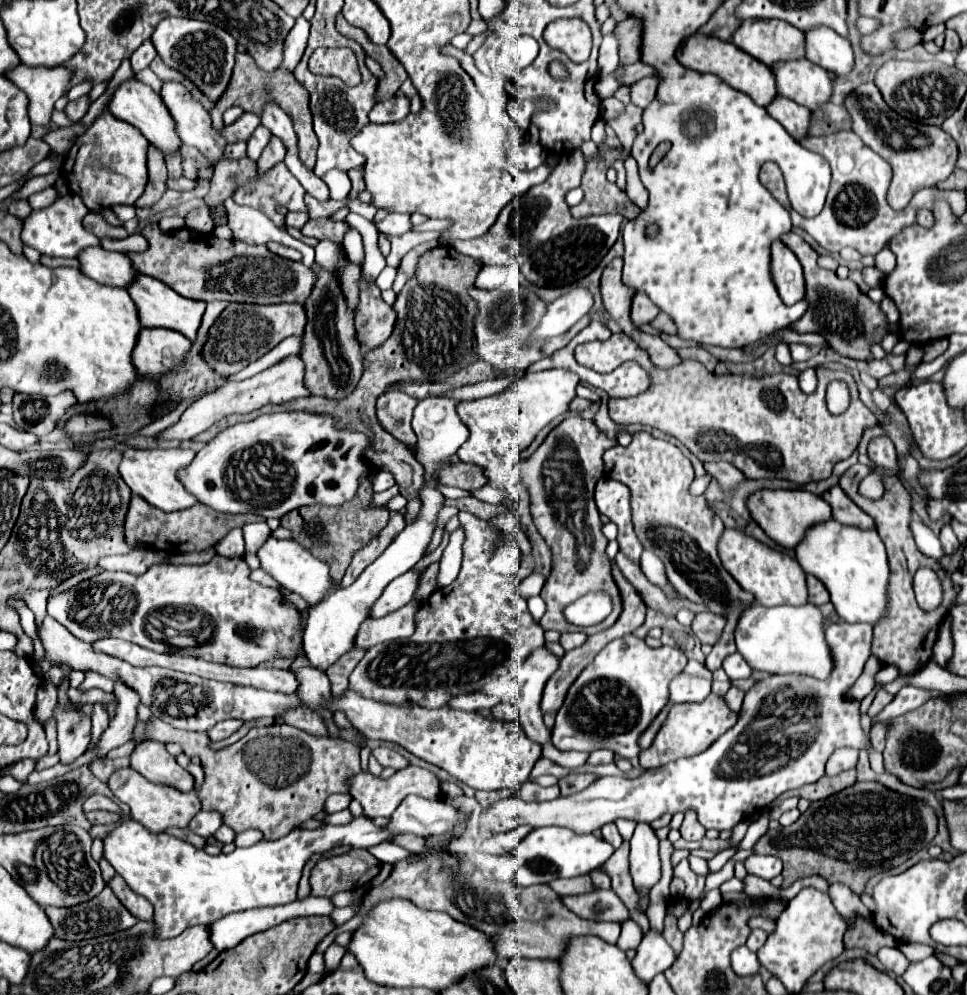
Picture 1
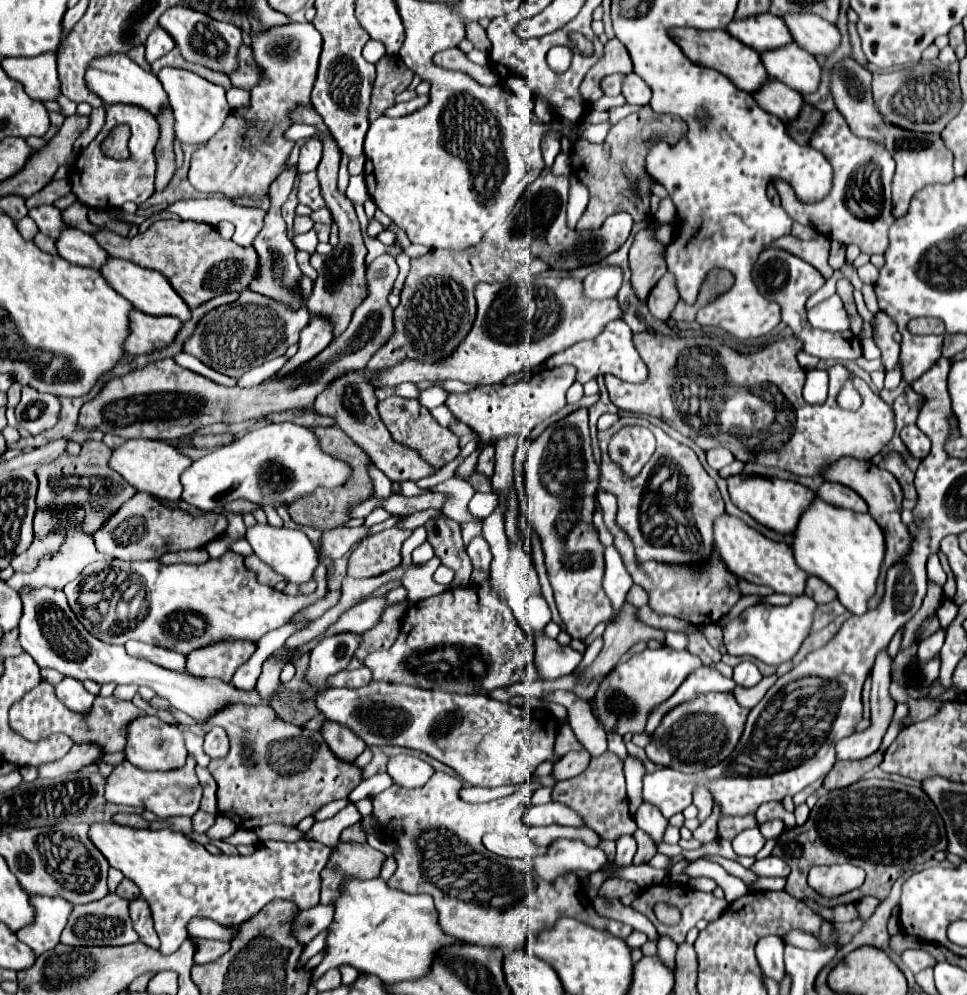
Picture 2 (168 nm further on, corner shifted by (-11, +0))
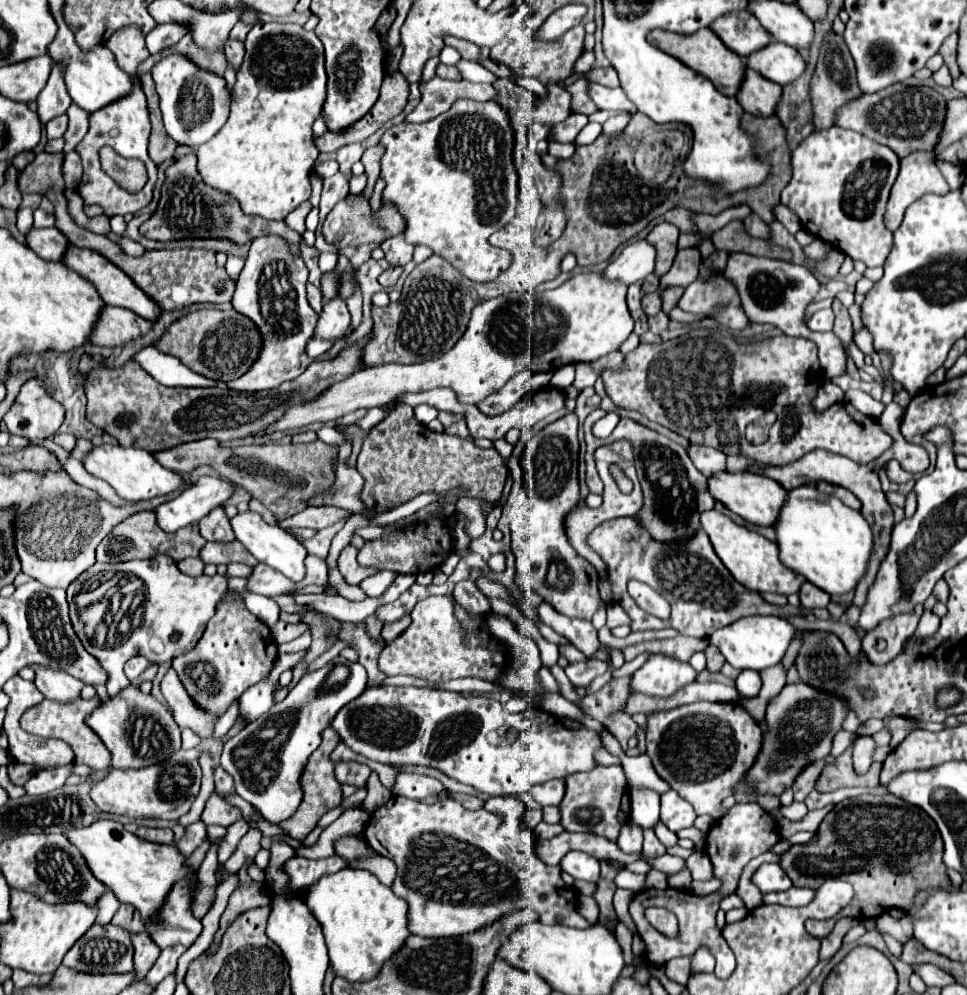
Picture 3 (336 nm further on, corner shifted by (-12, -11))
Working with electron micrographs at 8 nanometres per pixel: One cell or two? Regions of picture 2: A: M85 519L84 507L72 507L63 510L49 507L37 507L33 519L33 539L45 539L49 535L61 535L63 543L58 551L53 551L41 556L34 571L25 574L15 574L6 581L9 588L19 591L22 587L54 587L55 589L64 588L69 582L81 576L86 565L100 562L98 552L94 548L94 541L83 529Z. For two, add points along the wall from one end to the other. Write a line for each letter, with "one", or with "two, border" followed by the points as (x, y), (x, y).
A: one

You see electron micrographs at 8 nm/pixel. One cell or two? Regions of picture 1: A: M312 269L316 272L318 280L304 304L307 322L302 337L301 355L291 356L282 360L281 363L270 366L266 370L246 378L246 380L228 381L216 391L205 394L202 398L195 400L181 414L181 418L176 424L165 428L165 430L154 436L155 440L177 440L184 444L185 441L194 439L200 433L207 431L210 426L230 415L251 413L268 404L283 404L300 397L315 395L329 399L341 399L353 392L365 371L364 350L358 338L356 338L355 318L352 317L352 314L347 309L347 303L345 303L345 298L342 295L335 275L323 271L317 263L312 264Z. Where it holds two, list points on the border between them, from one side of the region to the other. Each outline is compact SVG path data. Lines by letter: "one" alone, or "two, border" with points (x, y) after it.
A: two, border (300, 356), (304, 363), (304, 385), (312, 394)

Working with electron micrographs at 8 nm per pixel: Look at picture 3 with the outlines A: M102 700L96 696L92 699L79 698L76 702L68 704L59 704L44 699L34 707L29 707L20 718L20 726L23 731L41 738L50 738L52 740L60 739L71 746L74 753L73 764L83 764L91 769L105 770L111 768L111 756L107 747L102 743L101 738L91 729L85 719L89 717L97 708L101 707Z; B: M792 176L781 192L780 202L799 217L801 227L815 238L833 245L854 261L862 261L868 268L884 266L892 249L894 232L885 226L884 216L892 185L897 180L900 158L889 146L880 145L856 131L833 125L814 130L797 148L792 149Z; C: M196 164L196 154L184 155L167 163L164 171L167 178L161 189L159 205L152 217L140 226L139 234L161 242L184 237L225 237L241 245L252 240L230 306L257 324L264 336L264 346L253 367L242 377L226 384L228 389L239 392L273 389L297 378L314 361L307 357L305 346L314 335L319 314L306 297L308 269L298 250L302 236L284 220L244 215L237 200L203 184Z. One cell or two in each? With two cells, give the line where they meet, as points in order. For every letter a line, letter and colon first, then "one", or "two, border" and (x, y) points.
A: one
B: one
C: two, border (252, 240), (263, 234), (276, 234), (282, 237), (290, 249), (299, 256)

